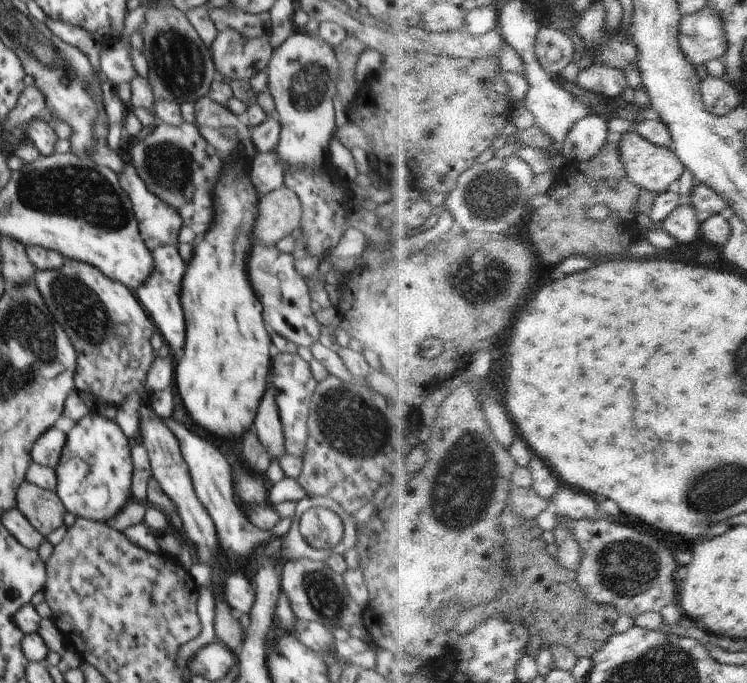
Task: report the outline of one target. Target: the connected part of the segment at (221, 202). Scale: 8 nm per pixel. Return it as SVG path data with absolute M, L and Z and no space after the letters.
M245 160L240 168L232 168L222 174L218 182L218 190L214 196L214 204L218 206L218 218L214 218L214 226L206 232L202 242L194 248L194 258L186 268L186 276L182 280L182 308L186 316L186 346L184 356L175 366L175 381L178 392L184 398L184 406L190 412L190 418L206 432L232 440L242 436L256 418L256 408L267 391L266 376L271 368L272 341L264 328L262 304L258 302L244 264L250 250L250 230L256 220L256 204L259 198L254 185L248 180L248 168L244 168Z

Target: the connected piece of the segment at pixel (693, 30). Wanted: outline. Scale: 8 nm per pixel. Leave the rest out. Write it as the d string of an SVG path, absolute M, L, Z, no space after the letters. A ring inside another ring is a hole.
M709 4L683 18L680 40L682 50L695 66L724 58L731 47L725 18Z

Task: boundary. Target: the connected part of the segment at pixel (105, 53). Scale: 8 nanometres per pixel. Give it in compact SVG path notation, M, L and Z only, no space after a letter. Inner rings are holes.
M128 36L120 38L114 48L104 48L100 51L100 64L104 76L111 84L117 86L130 83L137 76L132 56L130 56L130 40Z

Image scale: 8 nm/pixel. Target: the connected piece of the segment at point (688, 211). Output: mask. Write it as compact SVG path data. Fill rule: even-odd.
M685 200L684 204L674 210L662 226L680 243L692 244L698 240L700 232L703 232L703 223L696 207Z

